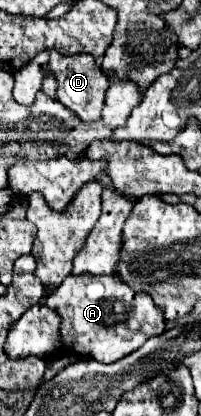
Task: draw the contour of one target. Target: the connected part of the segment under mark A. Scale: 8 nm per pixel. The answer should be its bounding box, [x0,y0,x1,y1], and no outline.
[46,274,166,364]

